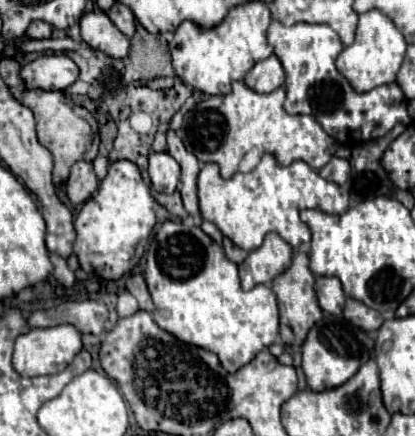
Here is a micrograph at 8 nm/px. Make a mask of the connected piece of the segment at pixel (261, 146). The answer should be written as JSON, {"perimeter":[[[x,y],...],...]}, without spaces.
{"perimeter":[[[235,81],[233,83],[233,91],[229,95],[223,97],[205,97],[203,101],[199,101],[183,119],[183,127],[177,131],[177,135],[181,137],[185,149],[189,153],[193,153],[201,163],[217,163],[221,169],[221,177],[229,179],[231,175],[237,173],[237,165],[241,161],[241,157],[249,151],[249,149],[259,149],[261,153],[273,153],[277,157],[277,161],[281,165],[289,165],[297,159],[305,161],[311,169],[321,169],[323,165],[327,165],[331,161],[331,157],[337,151],[337,143],[333,137],[329,137],[321,125],[317,123],[317,119],[313,115],[289,115],[283,109],[283,99],[285,99],[285,89],[279,87],[271,93],[257,93],[253,89],[249,89],[243,81]]]}

